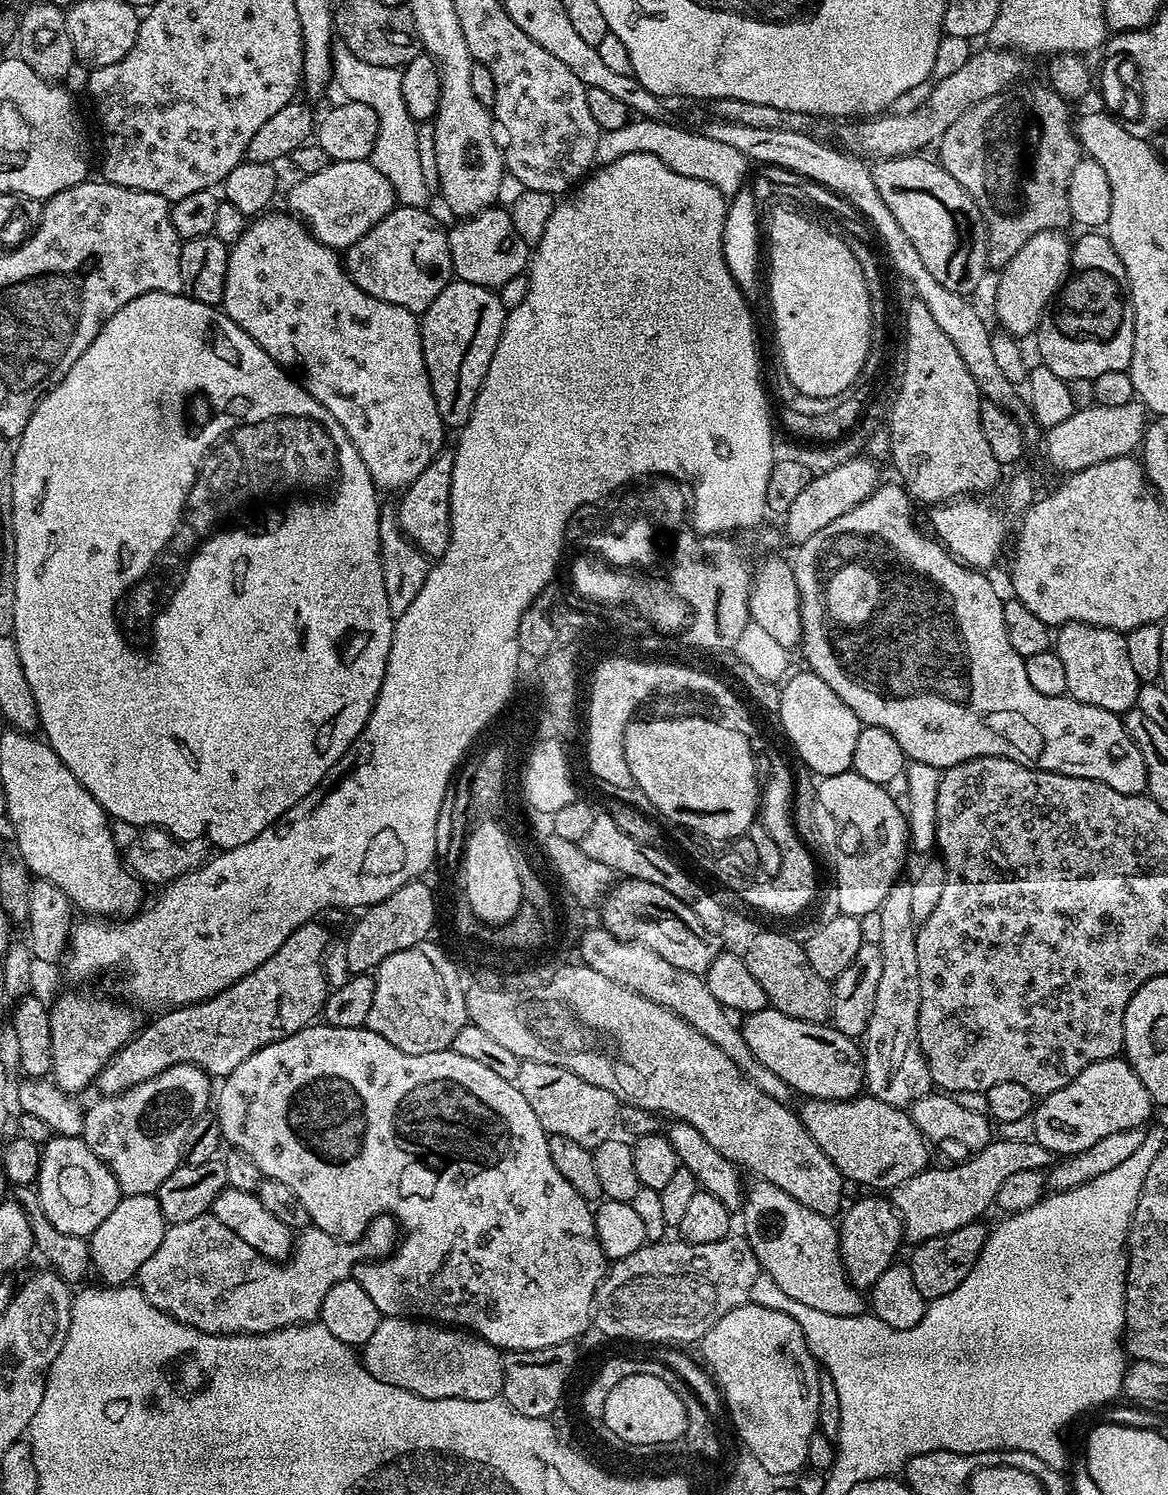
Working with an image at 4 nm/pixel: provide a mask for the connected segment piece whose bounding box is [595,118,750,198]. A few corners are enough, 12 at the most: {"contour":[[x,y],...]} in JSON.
{"contour":[[632,118],[601,132],[595,163],[654,154],[731,198],[750,161],[703,131]]}

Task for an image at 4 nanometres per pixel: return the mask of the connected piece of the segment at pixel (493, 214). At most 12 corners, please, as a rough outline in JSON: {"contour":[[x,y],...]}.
{"contour":[[507,207],[447,229],[455,279],[499,290],[530,247]]}

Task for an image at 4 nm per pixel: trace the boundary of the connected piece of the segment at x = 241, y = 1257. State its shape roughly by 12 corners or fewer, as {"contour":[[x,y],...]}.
{"contour":[[218,1218],[165,1227],[138,1287],[211,1336],[319,1317],[358,1249],[266,1260]]}

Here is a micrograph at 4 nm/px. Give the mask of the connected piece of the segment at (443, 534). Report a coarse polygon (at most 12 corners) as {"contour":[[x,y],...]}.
{"contour":[[452,452],[403,489],[400,531],[429,558],[450,542]]}

